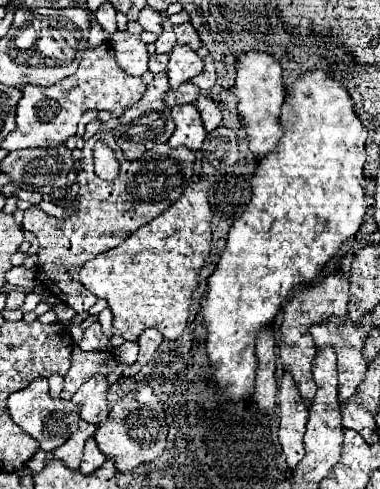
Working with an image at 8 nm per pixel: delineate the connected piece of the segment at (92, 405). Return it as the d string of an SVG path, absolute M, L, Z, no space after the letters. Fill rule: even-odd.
M92 376L86 380L80 390L74 394L74 402L80 404L80 418L92 424L100 424L108 418L108 406L106 406L106 392L108 382L106 376Z

